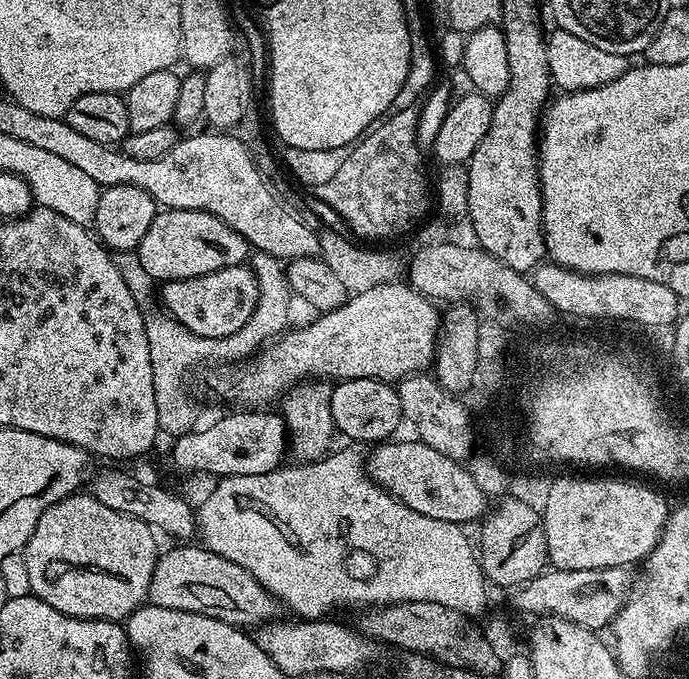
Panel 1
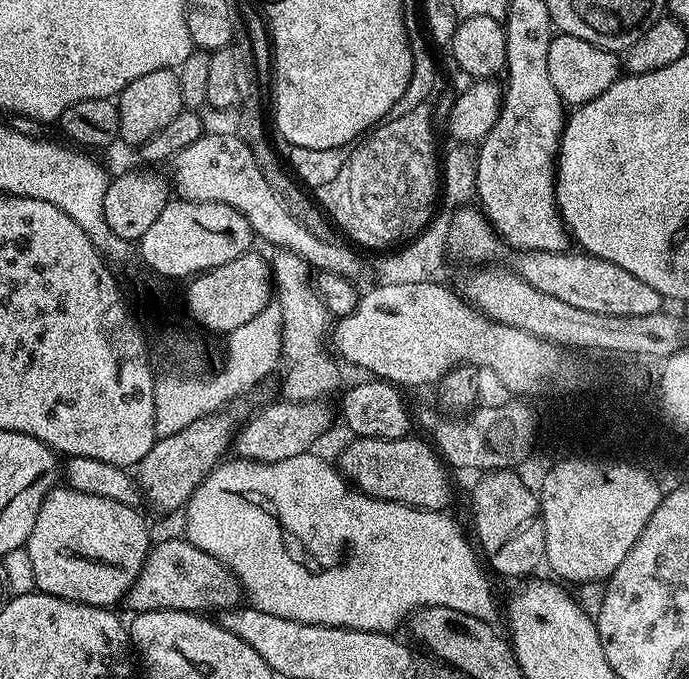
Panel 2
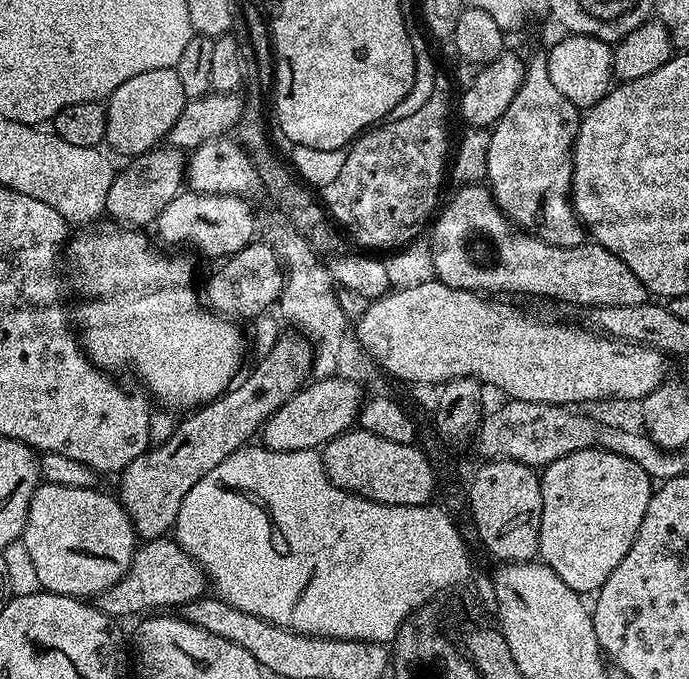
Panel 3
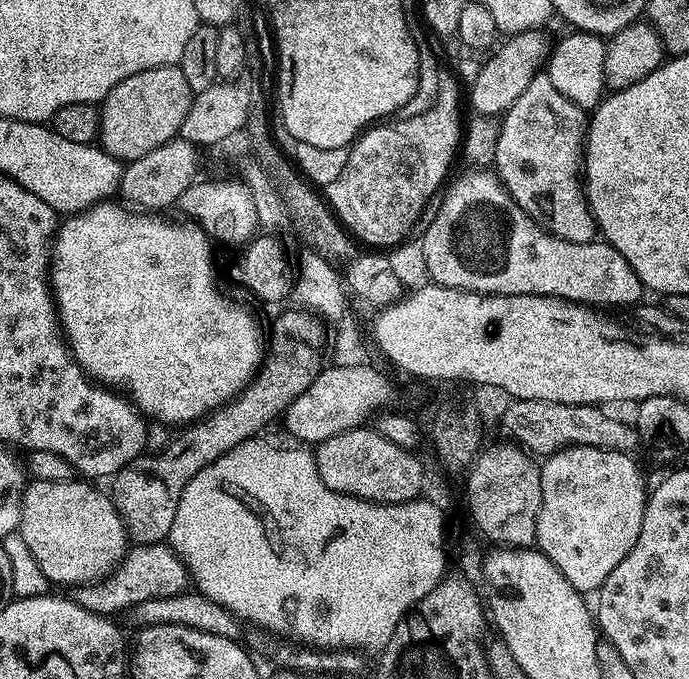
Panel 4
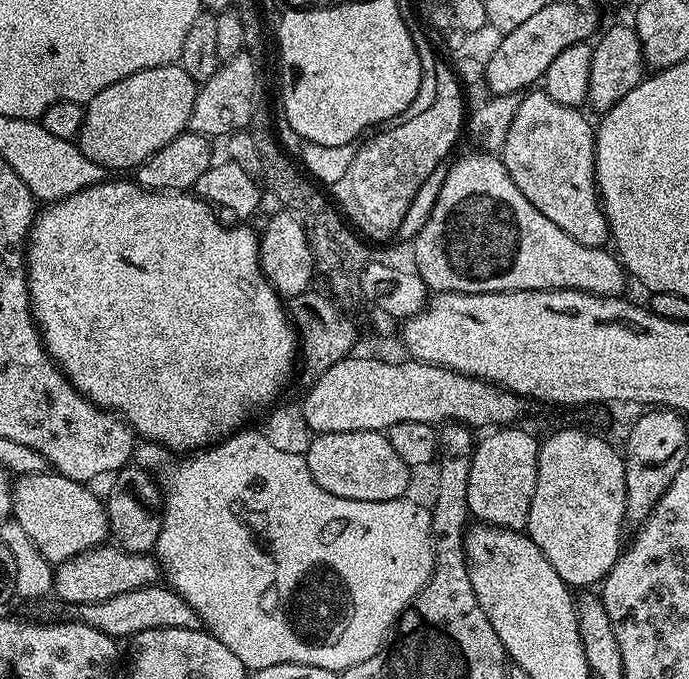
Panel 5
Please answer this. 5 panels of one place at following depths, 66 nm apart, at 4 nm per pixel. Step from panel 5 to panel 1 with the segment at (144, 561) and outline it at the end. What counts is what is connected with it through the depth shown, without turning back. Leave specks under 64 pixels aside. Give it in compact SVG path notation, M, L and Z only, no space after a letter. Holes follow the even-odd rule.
M184 542L172 547L176 548L159 553L147 603L166 610L182 610L218 618L245 630L255 629L281 615L280 601L256 581L254 574L238 566L238 562L230 562L196 542Z

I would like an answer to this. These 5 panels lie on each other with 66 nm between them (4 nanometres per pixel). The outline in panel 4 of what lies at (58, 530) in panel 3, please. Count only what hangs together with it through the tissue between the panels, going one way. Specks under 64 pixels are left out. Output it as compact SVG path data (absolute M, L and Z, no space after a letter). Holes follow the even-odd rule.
M73 478L58 482L32 480L25 487L18 531L26 538L26 546L30 546L34 562L42 566L49 585L91 582L115 568L126 555L128 532L111 495L88 484Z

